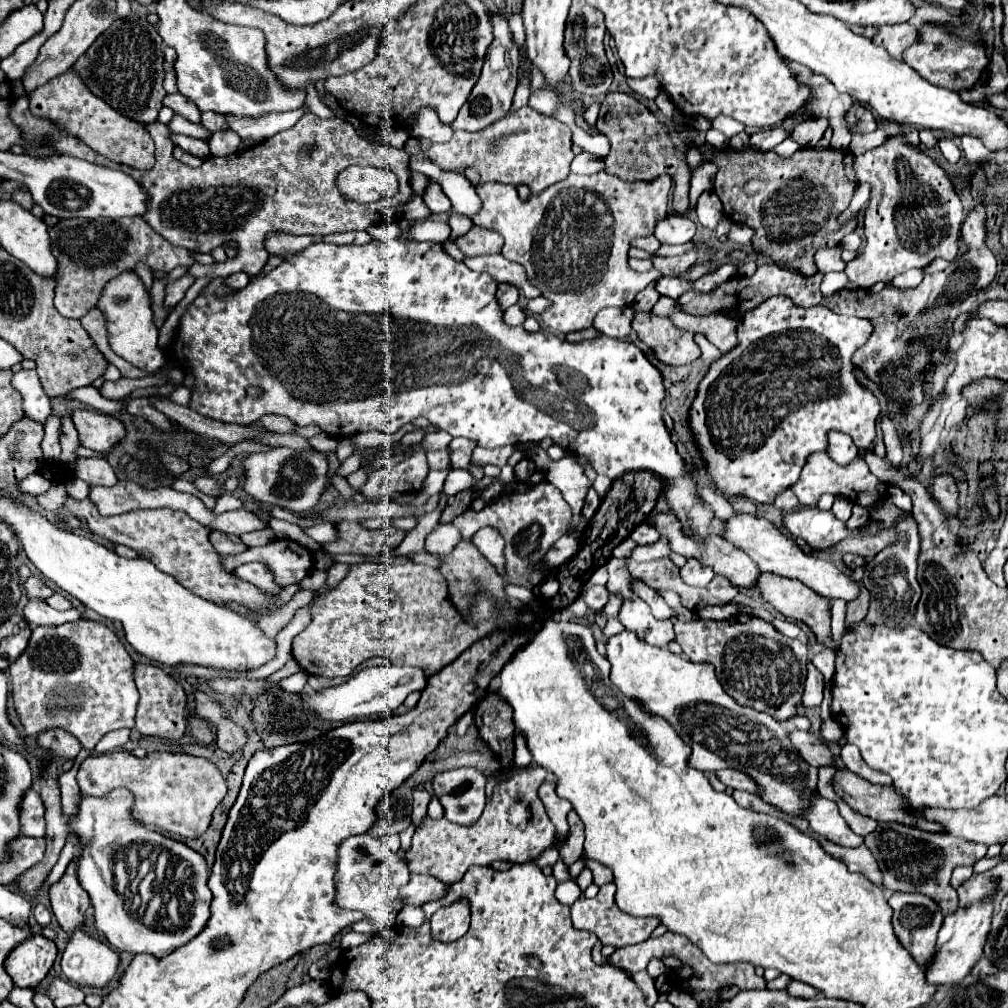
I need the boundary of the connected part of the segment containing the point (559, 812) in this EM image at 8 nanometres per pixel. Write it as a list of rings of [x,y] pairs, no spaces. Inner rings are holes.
[[[547,781],[547,783],[541,785],[539,797],[541,797],[541,801],[543,801],[545,809],[547,809],[547,815],[549,815],[551,823],[559,831],[559,835],[567,835],[569,833],[567,813],[573,809],[571,801],[565,801],[559,795],[555,795],[555,783],[553,781]]]

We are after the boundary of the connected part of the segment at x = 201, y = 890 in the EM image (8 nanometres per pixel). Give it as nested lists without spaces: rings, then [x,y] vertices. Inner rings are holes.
[[[115,789],[105,797],[81,797],[79,813],[75,819],[69,819],[69,831],[77,833],[81,839],[79,851],[79,881],[87,889],[91,897],[91,905],[95,909],[95,927],[99,933],[105,935],[109,945],[117,947],[119,951],[139,955],[149,953],[155,957],[167,957],[177,947],[189,943],[193,937],[197,937],[203,927],[209,921],[209,905],[211,905],[211,891],[207,887],[209,879],[209,867],[197,851],[187,847],[181,841],[175,841],[171,837],[165,837],[157,831],[151,831],[139,823],[135,823],[129,817],[129,809],[133,805],[133,797],[127,789]],[[127,843],[151,843],[161,845],[171,851],[171,855],[177,855],[179,859],[185,859],[191,867],[191,875],[195,875],[195,903],[191,903],[191,915],[183,919],[183,923],[175,923],[171,931],[163,931],[161,927],[147,927],[145,923],[139,923],[139,919],[131,919],[131,911],[127,911],[127,903],[124,903],[123,895],[115,891],[115,875],[111,875],[111,863],[115,859],[115,851],[119,847],[127,847]]]

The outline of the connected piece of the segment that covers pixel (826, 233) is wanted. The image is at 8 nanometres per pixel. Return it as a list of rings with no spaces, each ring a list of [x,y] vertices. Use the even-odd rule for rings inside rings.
[[[749,147],[745,151],[735,151],[735,149],[717,151],[713,161],[719,165],[715,193],[719,195],[723,203],[725,217],[729,217],[729,221],[749,225],[755,231],[753,249],[757,253],[773,257],[773,261],[779,267],[793,267],[801,271],[803,275],[815,275],[817,273],[817,265],[815,265],[817,249],[837,247],[841,239],[847,233],[851,233],[859,223],[857,215],[849,221],[839,223],[839,215],[849,207],[853,191],[857,187],[857,175],[853,169],[851,151],[845,151],[843,155],[837,149],[817,151],[813,147],[801,147],[791,157],[781,157],[781,155],[775,155],[773,151],[761,153]],[[767,199],[769,199],[769,225],[767,225],[767,209],[761,211],[761,207],[767,205]]]

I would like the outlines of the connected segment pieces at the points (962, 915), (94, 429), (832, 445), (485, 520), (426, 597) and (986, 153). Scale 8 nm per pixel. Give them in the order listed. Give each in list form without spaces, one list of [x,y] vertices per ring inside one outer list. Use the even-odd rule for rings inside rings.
[[[983,899],[981,903],[973,903],[971,907],[959,907],[955,913],[945,917],[943,929],[937,939],[937,953],[933,957],[933,965],[927,967],[927,981],[933,985],[943,983],[959,983],[963,977],[971,973],[975,963],[983,955],[983,941],[991,931],[995,899]]]
[[[77,409],[71,417],[79,431],[79,443],[95,453],[107,453],[125,437],[125,427],[115,417],[87,409]]]
[[[831,431],[831,435],[827,435],[827,455],[839,463],[839,465],[849,465],[857,455],[857,447],[855,443],[851,441],[849,435],[845,433],[839,433],[839,431]]]
[[[543,479],[541,483],[533,485],[525,493],[505,493],[497,501],[485,505],[481,511],[467,509],[459,517],[453,519],[453,525],[463,533],[463,537],[473,537],[483,527],[493,527],[501,533],[505,539],[505,571],[509,579],[529,579],[533,585],[541,583],[541,575],[533,571],[533,565],[549,551],[553,541],[557,541],[561,535],[567,533],[571,527],[571,507],[565,503],[559,491]]]
[[[395,557],[393,563],[351,565],[341,583],[315,601],[313,621],[293,639],[293,657],[307,673],[323,677],[347,677],[371,657],[385,657],[393,665],[419,665],[425,667],[427,675],[433,675],[453,663],[477,639],[477,629],[465,623],[453,603],[449,605],[447,579],[427,565]]]
[[[970,136],[961,138],[962,150],[965,157],[969,162],[981,162],[983,160],[991,159],[995,163],[999,163],[997,159],[1005,157],[1005,153],[995,153],[989,151],[982,143],[981,140]]]

